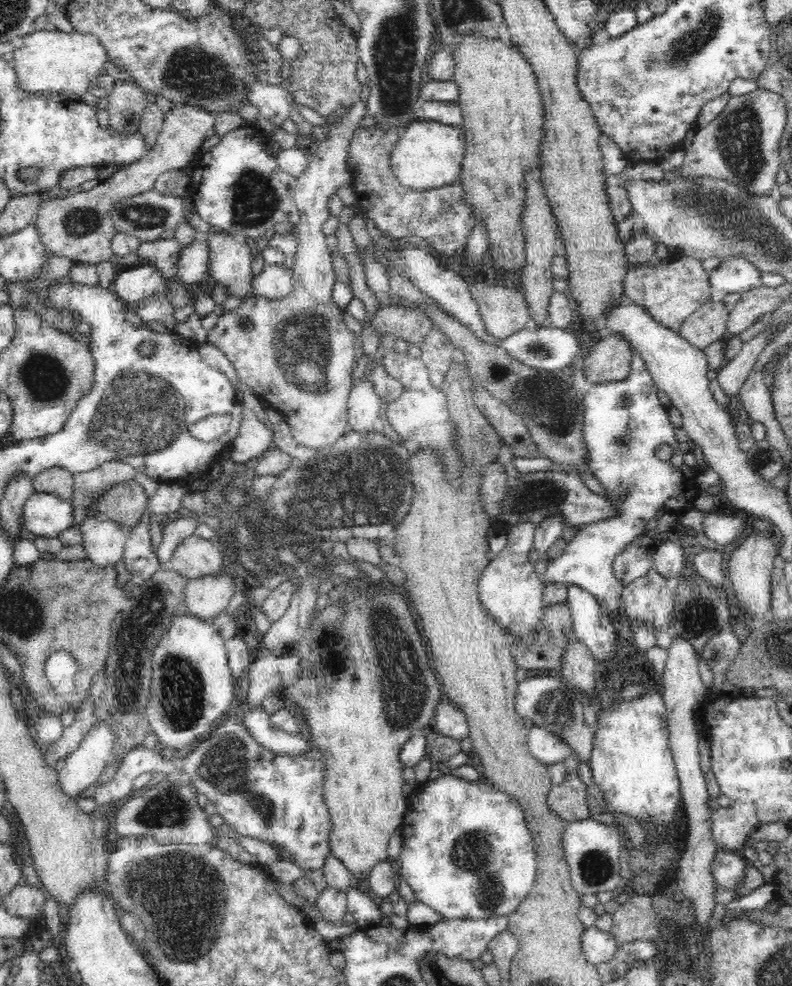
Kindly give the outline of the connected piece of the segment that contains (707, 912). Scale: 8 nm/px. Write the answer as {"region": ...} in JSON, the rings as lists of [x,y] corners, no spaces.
{"region":[[[673,638],[668,647],[667,662],[662,674],[664,702],[668,715],[668,728],[670,729],[669,745],[673,750],[673,759],[680,779],[681,796],[684,797],[686,814],[689,818],[689,834],[686,838],[684,854],[680,859],[679,869],[676,871],[674,883],[676,889],[690,898],[695,908],[695,918],[698,925],[705,926],[705,940],[714,925],[712,911],[716,906],[715,878],[711,873],[712,858],[716,854],[717,844],[712,840],[711,808],[708,805],[710,796],[706,790],[704,773],[700,771],[700,755],[698,743],[702,735],[699,720],[692,719],[696,704],[702,702],[706,693],[706,686],[698,673],[697,659],[699,653],[686,638]]]}

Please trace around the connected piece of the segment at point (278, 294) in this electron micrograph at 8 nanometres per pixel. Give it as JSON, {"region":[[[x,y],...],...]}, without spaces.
{"region":[[[289,264],[265,265],[251,282],[252,296],[271,299],[285,298],[293,289],[293,269]]]}

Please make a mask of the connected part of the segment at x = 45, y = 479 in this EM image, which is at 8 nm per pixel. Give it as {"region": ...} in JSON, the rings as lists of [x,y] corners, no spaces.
{"region":[[[46,468],[31,479],[36,493],[54,494],[63,501],[71,501],[74,490],[74,474],[63,468]]]}

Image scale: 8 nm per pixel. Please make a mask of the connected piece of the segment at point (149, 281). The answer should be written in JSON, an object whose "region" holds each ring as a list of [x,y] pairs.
{"region":[[[137,263],[116,275],[112,291],[129,308],[139,308],[144,299],[156,294],[162,283],[162,273],[154,265]]]}

